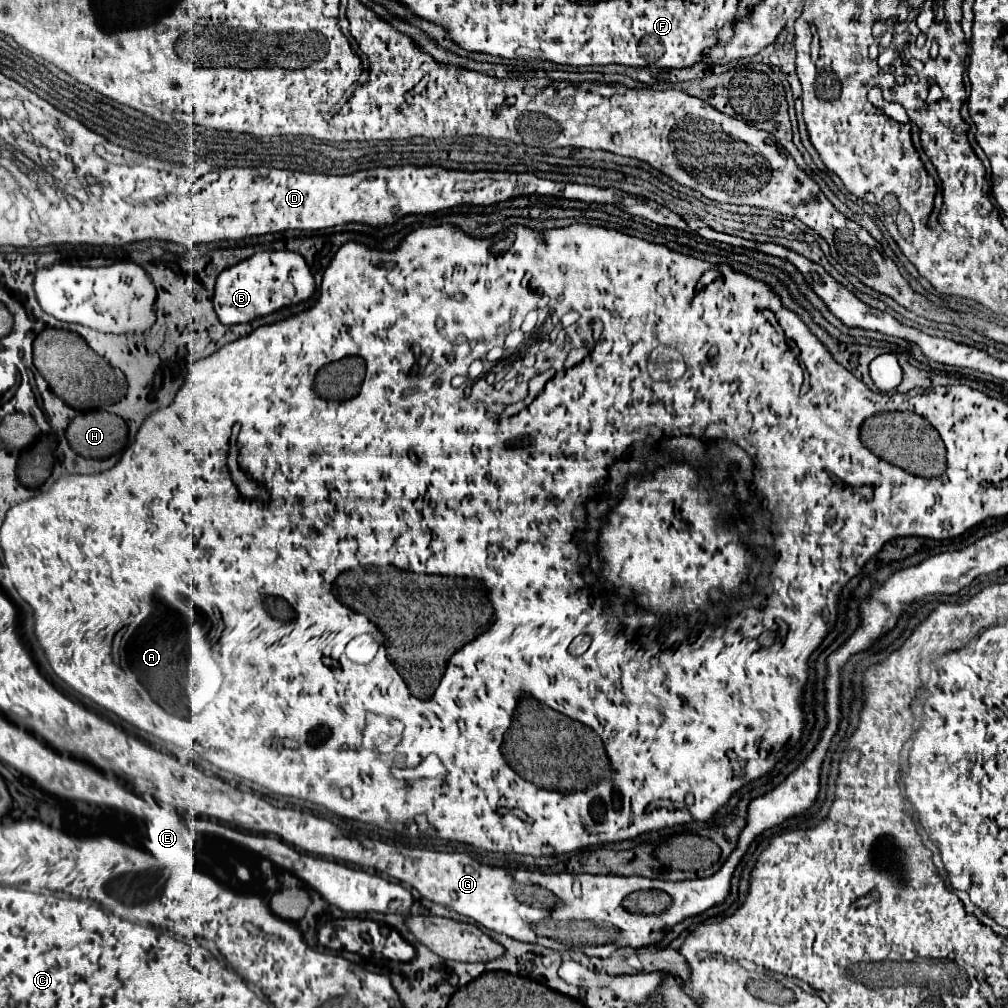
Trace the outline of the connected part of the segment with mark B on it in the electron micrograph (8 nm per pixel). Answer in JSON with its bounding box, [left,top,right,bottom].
[215,251,315,325]

